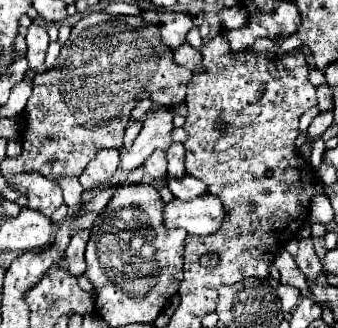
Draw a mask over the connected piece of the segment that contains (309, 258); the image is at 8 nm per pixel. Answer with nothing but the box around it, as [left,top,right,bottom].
[294,238,322,278]

